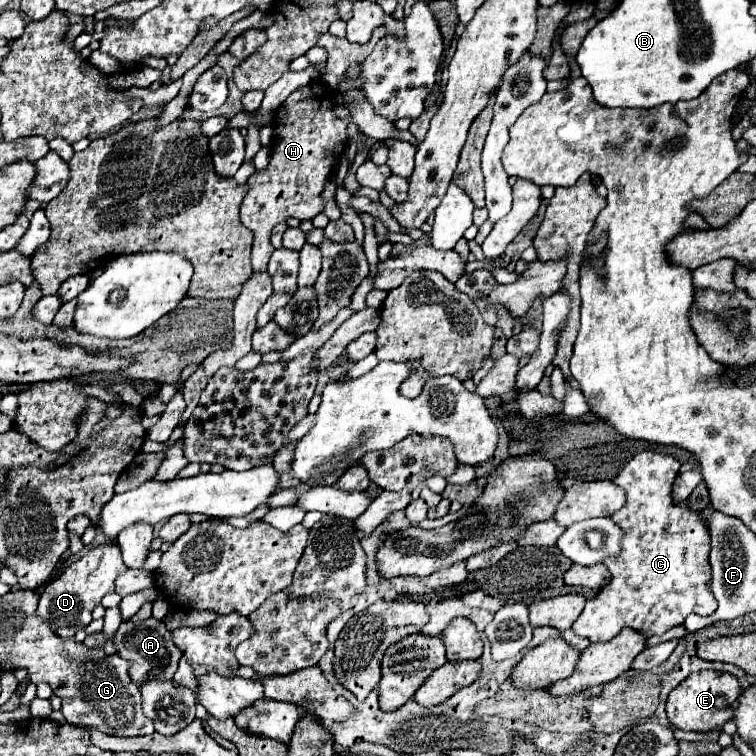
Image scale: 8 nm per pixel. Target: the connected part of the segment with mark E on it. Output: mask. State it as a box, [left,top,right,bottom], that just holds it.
[667,669,743,733]

